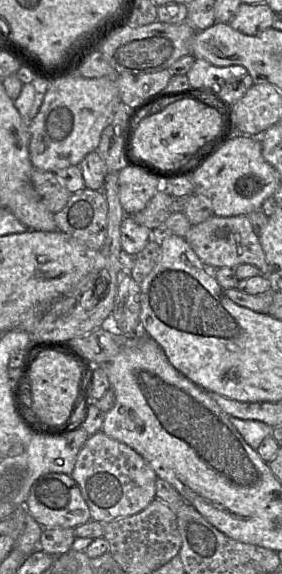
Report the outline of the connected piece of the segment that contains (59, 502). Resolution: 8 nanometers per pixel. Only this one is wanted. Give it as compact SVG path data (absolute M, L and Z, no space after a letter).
M47 473L32 485L26 506L33 518L43 528L72 527L91 520L90 511L76 481L64 473Z

